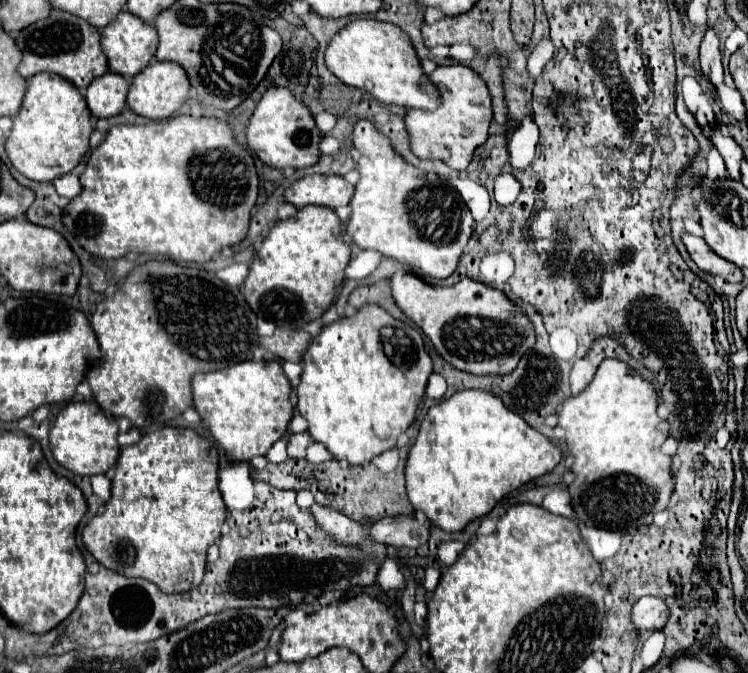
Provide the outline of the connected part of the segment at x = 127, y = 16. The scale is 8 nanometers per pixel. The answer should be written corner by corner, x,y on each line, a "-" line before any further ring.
122,10
118,14
118,18
102,30
102,48
108,56
110,70
118,72
126,78
134,78
138,72
142,72
152,62
152,58
156,54
156,44
158,44
158,36
156,36
154,24
140,20
138,16
130,14
128,10

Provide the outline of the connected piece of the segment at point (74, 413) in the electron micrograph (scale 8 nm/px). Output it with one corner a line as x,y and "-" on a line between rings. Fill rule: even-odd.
68,402
56,416
50,430
50,448
58,464
74,474
106,474
116,464
116,456
120,454
118,424
96,402

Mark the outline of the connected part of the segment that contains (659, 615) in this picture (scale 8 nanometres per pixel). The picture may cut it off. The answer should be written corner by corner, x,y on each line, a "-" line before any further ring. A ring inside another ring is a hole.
646,596
634,604
632,622
640,630
660,630
660,628
664,628
668,616
670,616
670,610
662,598

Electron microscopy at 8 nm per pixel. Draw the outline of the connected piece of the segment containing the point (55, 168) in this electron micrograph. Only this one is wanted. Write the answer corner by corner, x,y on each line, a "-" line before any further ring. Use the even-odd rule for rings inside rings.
42,72
30,78
22,108
14,116
12,134
6,140
6,152
12,166
26,178
52,182
54,178
68,174
78,166
78,162
90,148
92,130
92,114
88,112
80,90
62,76

